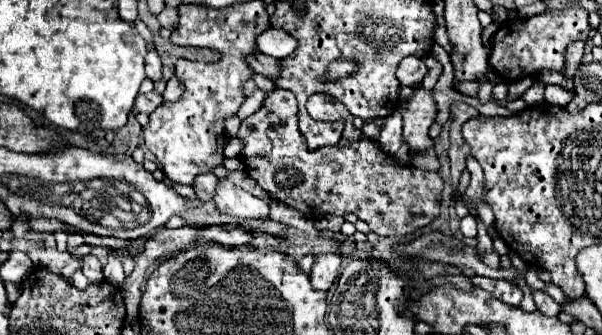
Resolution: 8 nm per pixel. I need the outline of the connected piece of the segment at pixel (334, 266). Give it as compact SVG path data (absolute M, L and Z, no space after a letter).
M336 253L316 255L314 267L310 271L310 283L316 291L328 291L332 287L332 283L338 277L338 271L340 271L340 261L342 261L342 257Z

